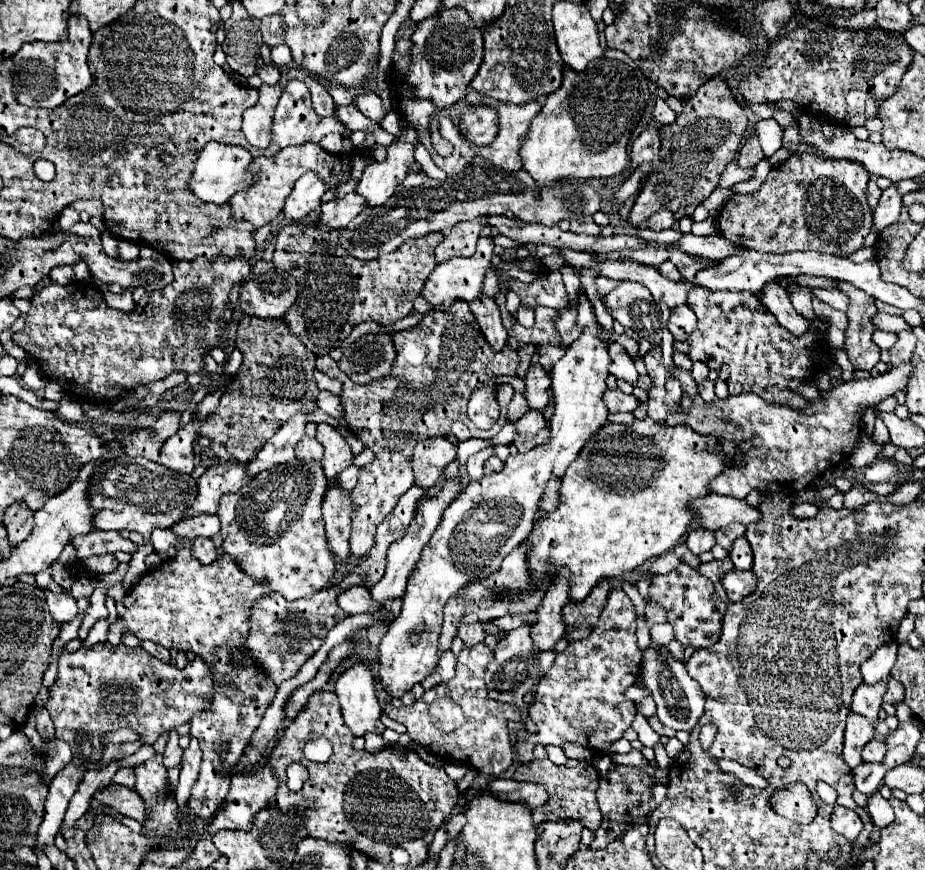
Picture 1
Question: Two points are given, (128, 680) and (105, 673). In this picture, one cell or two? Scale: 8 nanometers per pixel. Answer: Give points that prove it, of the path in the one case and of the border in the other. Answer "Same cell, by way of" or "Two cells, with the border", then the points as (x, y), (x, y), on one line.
Same cell, by way of (118, 669)

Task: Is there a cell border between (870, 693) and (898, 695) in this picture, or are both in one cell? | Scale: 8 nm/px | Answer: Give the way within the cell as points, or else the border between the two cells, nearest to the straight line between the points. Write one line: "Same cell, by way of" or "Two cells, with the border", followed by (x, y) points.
Two cells, with the border (883, 703), (884, 694), (888, 689), (889, 677)

